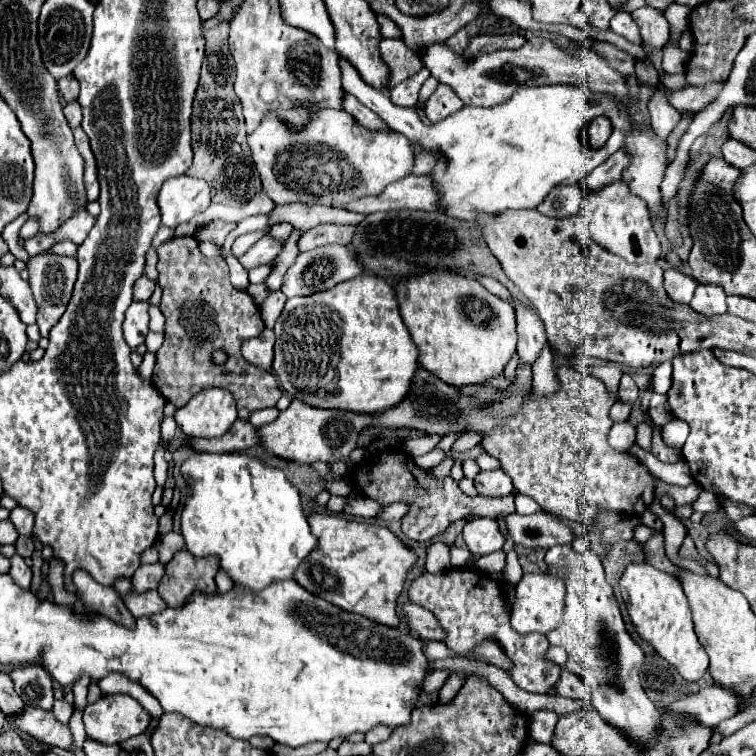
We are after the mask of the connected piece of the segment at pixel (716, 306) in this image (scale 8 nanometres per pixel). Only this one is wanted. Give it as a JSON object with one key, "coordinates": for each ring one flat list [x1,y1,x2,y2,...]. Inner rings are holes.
{"coordinates":[[698,285,690,305,700,315,722,315,726,311,726,293,722,287,716,285]]}

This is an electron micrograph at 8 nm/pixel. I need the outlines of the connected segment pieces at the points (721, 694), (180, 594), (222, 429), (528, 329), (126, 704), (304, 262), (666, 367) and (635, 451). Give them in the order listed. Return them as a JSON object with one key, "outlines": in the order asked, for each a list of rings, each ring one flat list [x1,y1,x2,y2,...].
{"outlines":[[[712,685,700,689,696,695,680,697,668,709,676,713,688,713,698,721,702,721,704,725,718,725,738,713,736,705,738,705,738,697,734,695,734,691]],[[178,551,166,565,166,573,160,581,158,593,168,607,182,607,196,591,204,595,214,595,214,577,218,569,220,565,216,557,196,559,188,551]],[[204,389,176,411,182,433,194,437,222,437,238,419,236,401,228,391]],[[522,301,516,307,518,317,518,365,534,365,546,345,546,333,540,317]],[[102,695,100,701,84,709,84,725,90,739,120,745,148,729,150,713,128,695]],[[324,245,324,247,312,249,312,251,300,253,296,257,294,265,284,275,282,291,288,299,298,297,298,295,312,295,312,293,318,293,318,291,328,291,334,285,338,285,342,281,348,281,348,279,352,279,356,275,362,275,362,273,364,273,364,269,356,261,354,251,350,251,344,245]],[[660,363,652,375,652,387,654,387,654,393,660,393,660,395,666,395,668,389,670,389,670,383,672,383,672,363]],[[634,445,634,447,630,449,630,453,632,453,636,459,640,459,640,461,650,469,650,473,652,473,656,479,660,479,660,481,664,481,664,483,685,487,694,482,692,476,690,481,690,469,684,460,676,463,662,463,662,461,656,459,650,451,644,451,644,449,640,449,638,445]]]}

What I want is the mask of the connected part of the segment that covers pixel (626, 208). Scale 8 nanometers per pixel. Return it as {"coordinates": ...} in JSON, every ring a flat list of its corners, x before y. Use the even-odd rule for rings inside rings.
{"coordinates":[[616,181,606,185,596,193,588,193,584,197,584,217,590,217,590,233,600,247,606,247,614,255,630,263,650,263,662,257,662,245,658,235,654,233,646,203,630,193,624,181]]}

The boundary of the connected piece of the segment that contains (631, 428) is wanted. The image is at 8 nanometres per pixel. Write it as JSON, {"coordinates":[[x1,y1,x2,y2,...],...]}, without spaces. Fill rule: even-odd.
{"coordinates":[[624,421,624,423,614,423,610,433,608,433,608,443,618,449,618,451,628,451,636,441,636,425]]}

